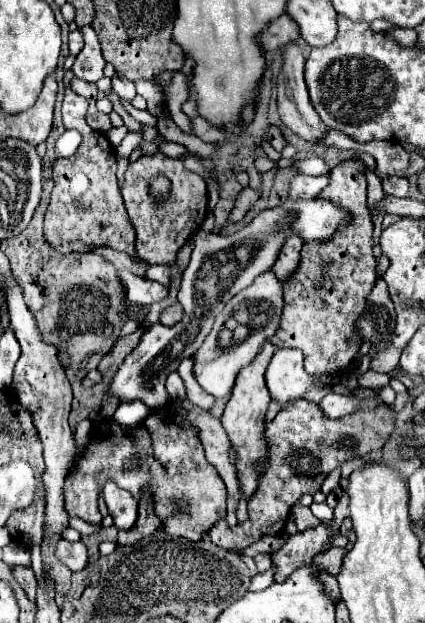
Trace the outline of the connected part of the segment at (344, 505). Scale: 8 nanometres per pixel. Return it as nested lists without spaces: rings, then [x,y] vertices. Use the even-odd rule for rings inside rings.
[[[342,494],[340,500],[338,500],[338,506],[334,508],[334,522],[332,522],[332,528],[338,530],[340,528],[340,522],[350,514],[348,510],[348,494]]]

